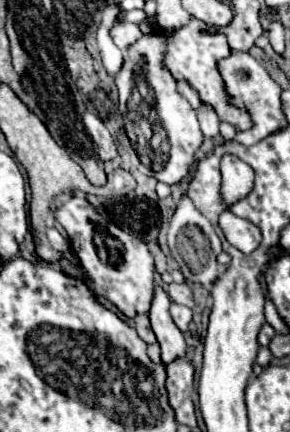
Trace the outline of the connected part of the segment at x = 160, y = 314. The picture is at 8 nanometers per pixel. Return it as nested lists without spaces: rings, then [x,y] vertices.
[[[155,285],[149,319],[151,319],[151,329],[157,335],[157,341],[161,345],[161,359],[167,363],[185,355],[185,337],[179,331],[179,327],[173,323],[169,315],[169,305],[171,305],[171,299],[167,291],[161,285]]]

